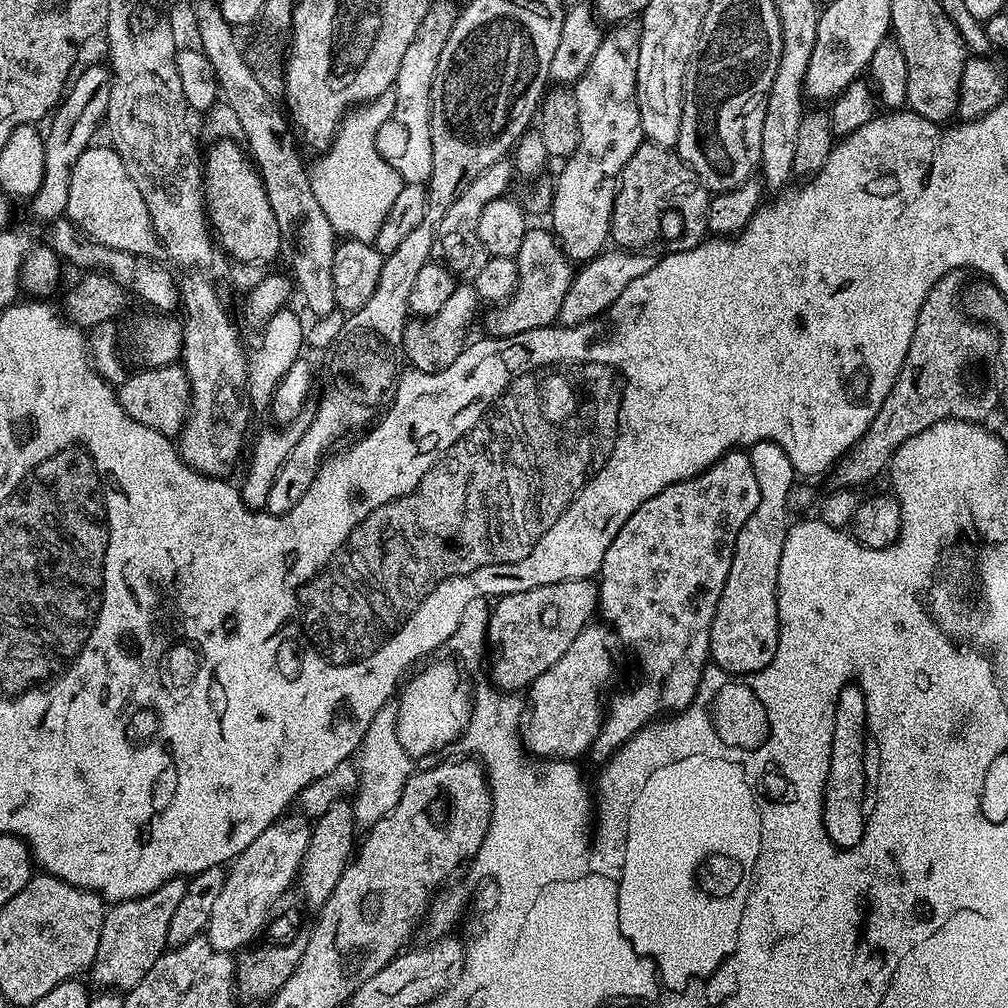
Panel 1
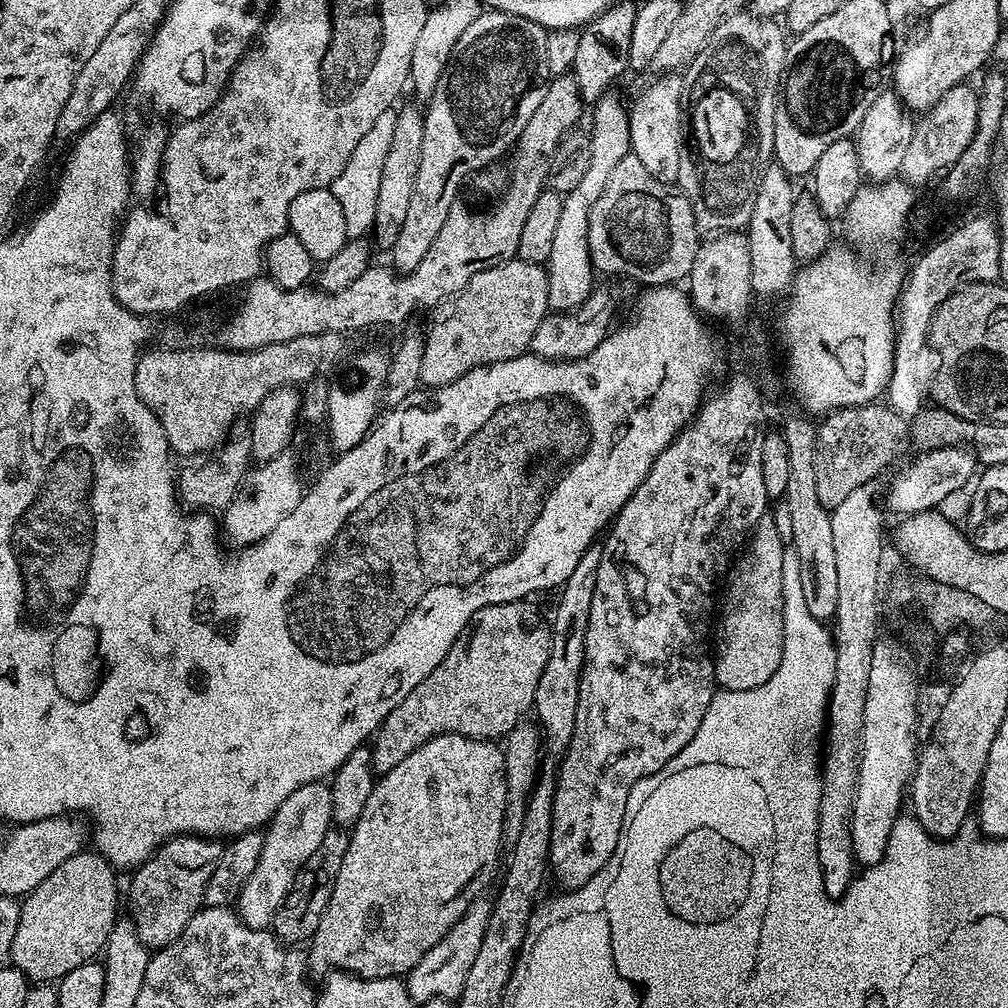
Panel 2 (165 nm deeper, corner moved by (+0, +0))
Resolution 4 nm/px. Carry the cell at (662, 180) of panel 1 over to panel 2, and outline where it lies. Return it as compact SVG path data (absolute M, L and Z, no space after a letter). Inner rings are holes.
M629 154L614 166L598 202L590 210L590 258L597 273L629 276L640 286L687 281L694 254L702 243L690 202L673 185L664 184Z

